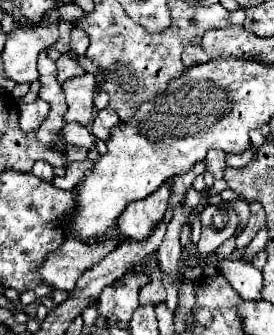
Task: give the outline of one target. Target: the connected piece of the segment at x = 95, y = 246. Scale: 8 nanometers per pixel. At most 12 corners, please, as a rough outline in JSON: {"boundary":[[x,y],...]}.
{"boundary":[[66,238],[38,272],[48,286],[72,290],[84,270],[118,238],[92,244]]}

